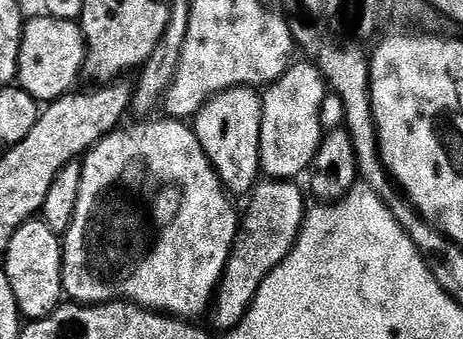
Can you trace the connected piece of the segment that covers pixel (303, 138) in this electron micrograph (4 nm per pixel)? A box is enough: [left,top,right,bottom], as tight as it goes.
[260,61,328,181]

